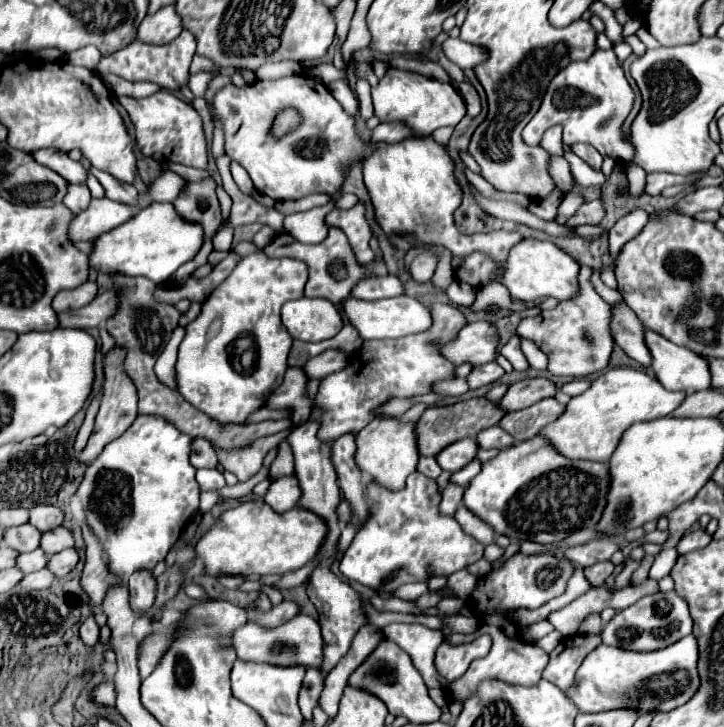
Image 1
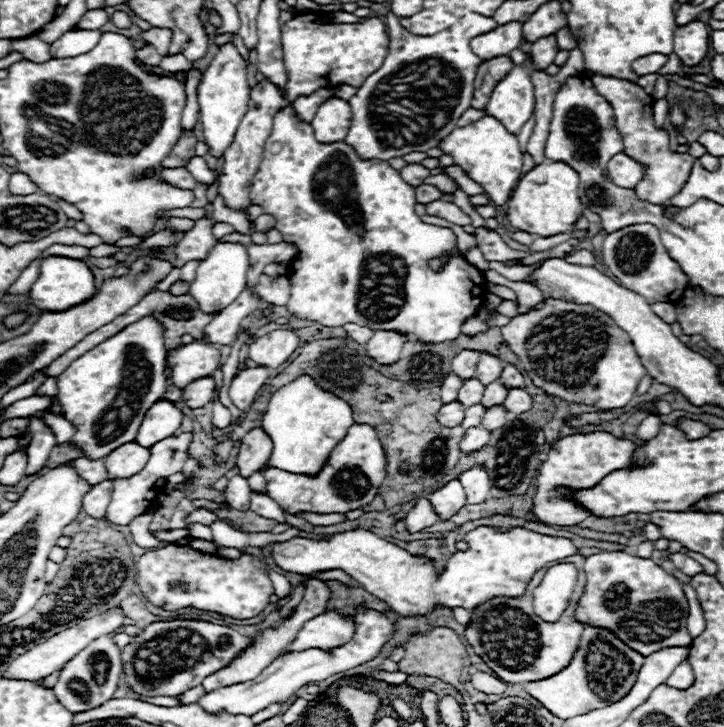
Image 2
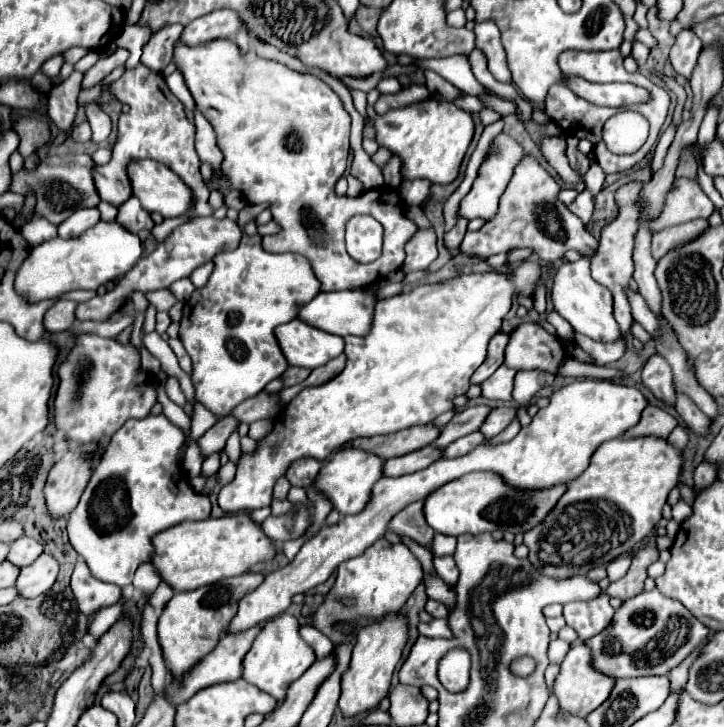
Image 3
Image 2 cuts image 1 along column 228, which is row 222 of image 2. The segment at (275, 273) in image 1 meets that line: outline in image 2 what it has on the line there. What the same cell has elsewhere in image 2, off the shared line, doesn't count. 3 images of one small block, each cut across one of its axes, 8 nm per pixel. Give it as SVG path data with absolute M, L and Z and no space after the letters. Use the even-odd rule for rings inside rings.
M294 108L282 110L276 116L272 134L264 146L264 156L262 162L258 166L258 172L254 174L252 180L252 190L250 190L250 202L262 206L264 214L274 216L276 224L274 228L278 232L282 232L284 242L290 242L298 248L298 254L294 256L294 264L290 264L286 278L290 282L290 300L286 304L288 312L294 314L296 318L302 320L312 320L318 322L322 326L334 328L334 326L344 326L348 322L358 324L358 326L368 326L370 330L392 330L404 336L416 336L416 342L424 342L424 344L440 344L446 340L456 340L462 334L462 324L474 316L478 312L478 308L484 302L484 294L486 294L486 278L482 274L482 270L478 270L476 266L472 266L466 258L462 258L456 250L456 234L448 228L440 228L440 226L432 226L432 224L424 224L416 212L414 212L414 188L404 184L404 180L400 178L398 170L394 170L388 162L384 160L362 160L358 158L356 150L344 142L336 142L336 144L320 144L314 138L314 130L310 124L302 122L296 118ZM438 256L448 256L448 260L444 262L442 270L436 272L430 266L430 258L438 258Z

